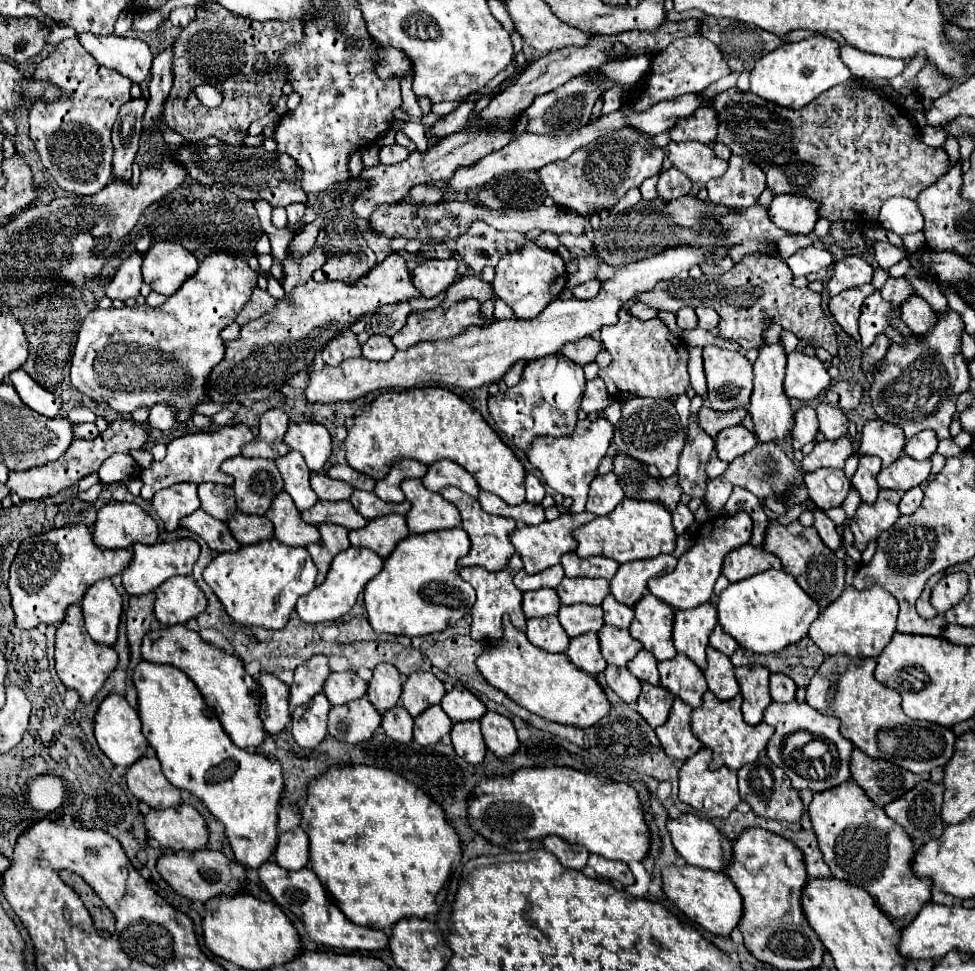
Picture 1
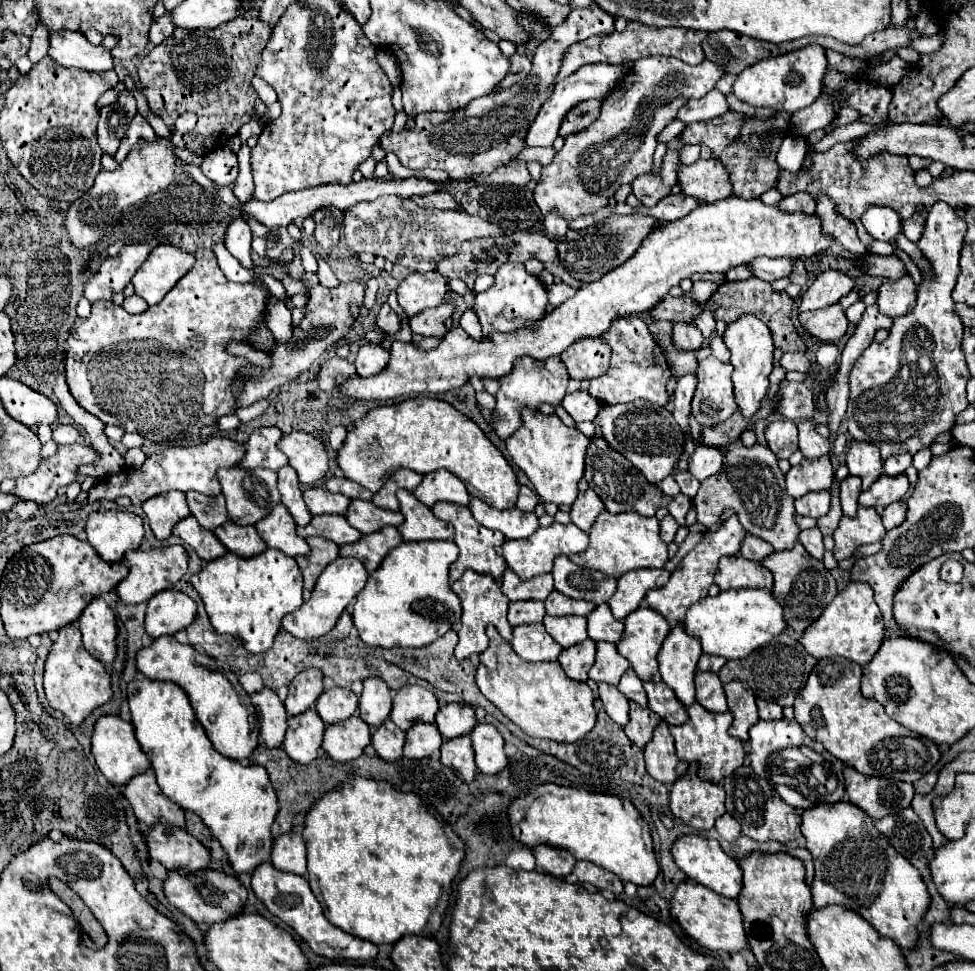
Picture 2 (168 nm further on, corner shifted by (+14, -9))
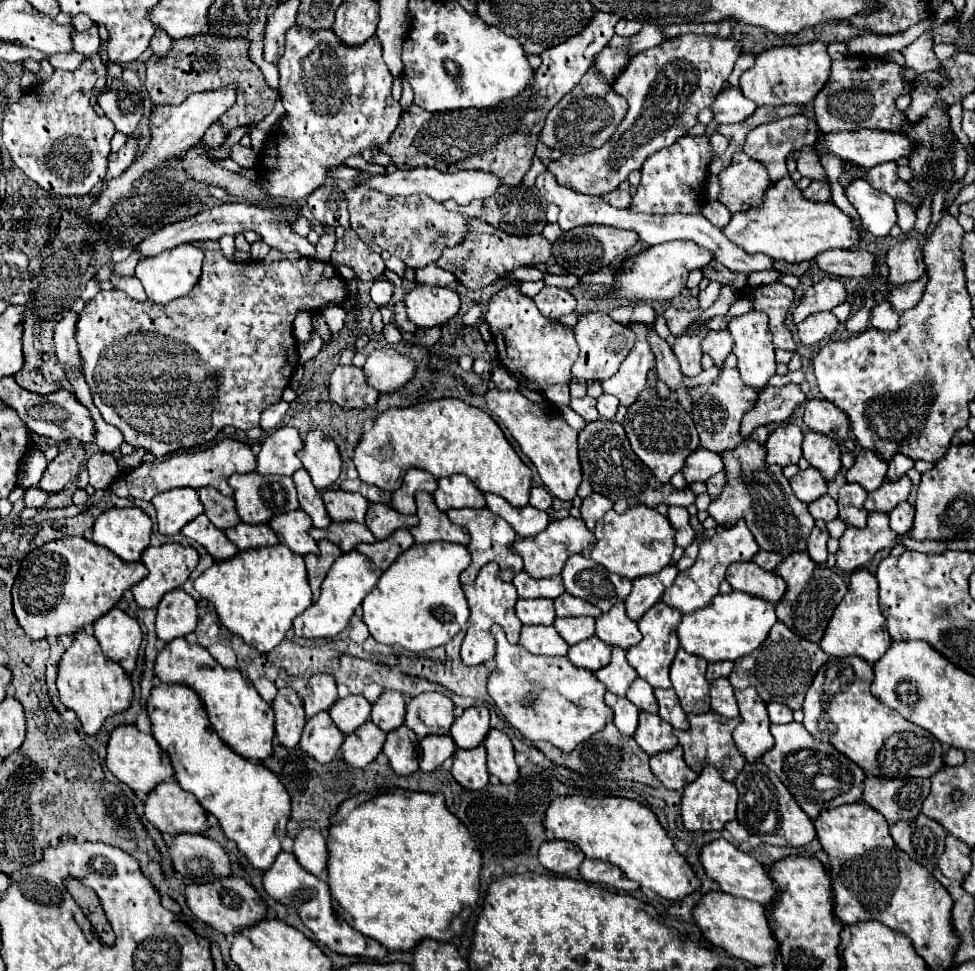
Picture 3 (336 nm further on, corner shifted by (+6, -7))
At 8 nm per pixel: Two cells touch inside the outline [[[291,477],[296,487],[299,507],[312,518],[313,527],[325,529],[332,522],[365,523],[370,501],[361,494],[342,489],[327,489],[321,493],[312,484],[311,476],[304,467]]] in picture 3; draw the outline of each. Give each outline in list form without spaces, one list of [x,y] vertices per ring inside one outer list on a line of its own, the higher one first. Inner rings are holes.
[[[303,467],[291,477],[296,487],[299,507],[312,518],[313,527],[325,529],[330,526],[332,520],[326,511],[322,494],[312,484],[309,472]]]
[[[327,489],[322,492],[326,511],[332,522],[359,522],[365,523],[366,512],[370,501],[361,494],[345,492],[344,490]]]

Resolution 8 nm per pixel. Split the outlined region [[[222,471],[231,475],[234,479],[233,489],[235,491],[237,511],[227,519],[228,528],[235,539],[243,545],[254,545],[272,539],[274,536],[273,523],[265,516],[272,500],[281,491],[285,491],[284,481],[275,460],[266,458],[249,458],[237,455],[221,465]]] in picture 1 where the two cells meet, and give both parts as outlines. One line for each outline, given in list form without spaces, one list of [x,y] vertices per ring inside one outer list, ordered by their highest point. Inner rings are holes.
[[[237,455],[221,465],[234,479],[237,510],[265,516],[272,500],[285,491],[284,481],[275,460]]]
[[[237,510],[227,519],[227,525],[241,546],[258,544],[274,536],[273,523],[266,516],[246,514]]]

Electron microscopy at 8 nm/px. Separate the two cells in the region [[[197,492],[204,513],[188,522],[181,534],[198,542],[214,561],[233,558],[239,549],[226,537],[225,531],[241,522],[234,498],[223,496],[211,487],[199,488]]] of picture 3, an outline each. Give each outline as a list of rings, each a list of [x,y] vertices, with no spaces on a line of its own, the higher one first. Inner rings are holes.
[[[211,487],[199,488],[197,492],[203,504],[203,514],[206,514],[216,528],[226,531],[241,522],[233,497],[223,496],[216,488]]]
[[[206,514],[195,516],[182,528],[181,534],[198,542],[214,561],[233,558],[239,551],[238,547],[226,537],[225,531],[216,528]]]

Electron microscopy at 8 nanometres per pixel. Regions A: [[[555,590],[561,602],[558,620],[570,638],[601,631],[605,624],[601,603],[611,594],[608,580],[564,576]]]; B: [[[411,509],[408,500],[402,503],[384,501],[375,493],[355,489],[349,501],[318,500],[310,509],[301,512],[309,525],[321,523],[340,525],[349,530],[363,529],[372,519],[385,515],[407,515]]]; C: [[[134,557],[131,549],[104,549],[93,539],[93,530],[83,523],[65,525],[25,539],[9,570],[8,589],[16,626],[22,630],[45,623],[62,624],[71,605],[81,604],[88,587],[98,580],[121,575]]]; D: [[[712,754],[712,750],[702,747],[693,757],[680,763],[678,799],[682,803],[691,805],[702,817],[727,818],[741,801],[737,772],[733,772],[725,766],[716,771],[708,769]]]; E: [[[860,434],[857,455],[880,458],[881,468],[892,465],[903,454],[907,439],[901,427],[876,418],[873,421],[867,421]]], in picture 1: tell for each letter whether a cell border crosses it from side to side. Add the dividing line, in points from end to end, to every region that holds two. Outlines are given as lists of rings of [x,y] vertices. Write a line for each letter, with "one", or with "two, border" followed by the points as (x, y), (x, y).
A: two, border (561, 604), (584, 603), (600, 606)
B: two, border (348, 502), (359, 512), (369, 521)
C: one
D: one
E: one

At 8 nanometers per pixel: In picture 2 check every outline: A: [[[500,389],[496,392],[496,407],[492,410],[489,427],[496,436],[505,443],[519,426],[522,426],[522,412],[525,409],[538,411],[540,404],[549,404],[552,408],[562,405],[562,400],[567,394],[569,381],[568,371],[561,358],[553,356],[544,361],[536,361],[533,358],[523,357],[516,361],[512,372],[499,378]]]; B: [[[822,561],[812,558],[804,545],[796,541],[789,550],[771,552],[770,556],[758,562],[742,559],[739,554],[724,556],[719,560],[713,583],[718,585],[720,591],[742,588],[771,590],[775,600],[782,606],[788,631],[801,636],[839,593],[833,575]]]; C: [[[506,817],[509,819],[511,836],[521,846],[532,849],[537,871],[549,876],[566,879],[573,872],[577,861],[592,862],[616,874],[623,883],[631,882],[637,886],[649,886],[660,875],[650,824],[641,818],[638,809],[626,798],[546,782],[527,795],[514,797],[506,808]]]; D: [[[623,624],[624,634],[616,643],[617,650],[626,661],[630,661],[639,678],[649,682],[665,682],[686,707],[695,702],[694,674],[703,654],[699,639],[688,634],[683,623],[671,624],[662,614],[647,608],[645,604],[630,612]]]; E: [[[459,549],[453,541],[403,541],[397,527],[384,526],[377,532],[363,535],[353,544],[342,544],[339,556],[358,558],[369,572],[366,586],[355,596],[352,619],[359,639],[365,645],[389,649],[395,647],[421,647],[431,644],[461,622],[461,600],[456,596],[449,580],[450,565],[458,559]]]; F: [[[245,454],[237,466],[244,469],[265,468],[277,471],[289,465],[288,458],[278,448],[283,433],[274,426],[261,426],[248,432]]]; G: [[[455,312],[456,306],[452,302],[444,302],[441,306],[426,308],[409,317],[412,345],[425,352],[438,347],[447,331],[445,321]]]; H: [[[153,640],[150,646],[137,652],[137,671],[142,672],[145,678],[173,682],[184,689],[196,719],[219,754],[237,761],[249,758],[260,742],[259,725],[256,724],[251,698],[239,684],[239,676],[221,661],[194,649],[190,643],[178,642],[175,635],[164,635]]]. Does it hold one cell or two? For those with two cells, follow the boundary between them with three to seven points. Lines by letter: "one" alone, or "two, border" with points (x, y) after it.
A: one
B: two, border (761, 561), (772, 575), (771, 589)
C: two, border (532, 849), (540, 843), (561, 847), (565, 848), (577, 860)
D: two, border (672, 624), (656, 655), (661, 680)
E: two, border (403, 543), (394, 547), (377, 568), (369, 574)
F: one
G: two, border (413, 335), (428, 336), (442, 337)
H: one

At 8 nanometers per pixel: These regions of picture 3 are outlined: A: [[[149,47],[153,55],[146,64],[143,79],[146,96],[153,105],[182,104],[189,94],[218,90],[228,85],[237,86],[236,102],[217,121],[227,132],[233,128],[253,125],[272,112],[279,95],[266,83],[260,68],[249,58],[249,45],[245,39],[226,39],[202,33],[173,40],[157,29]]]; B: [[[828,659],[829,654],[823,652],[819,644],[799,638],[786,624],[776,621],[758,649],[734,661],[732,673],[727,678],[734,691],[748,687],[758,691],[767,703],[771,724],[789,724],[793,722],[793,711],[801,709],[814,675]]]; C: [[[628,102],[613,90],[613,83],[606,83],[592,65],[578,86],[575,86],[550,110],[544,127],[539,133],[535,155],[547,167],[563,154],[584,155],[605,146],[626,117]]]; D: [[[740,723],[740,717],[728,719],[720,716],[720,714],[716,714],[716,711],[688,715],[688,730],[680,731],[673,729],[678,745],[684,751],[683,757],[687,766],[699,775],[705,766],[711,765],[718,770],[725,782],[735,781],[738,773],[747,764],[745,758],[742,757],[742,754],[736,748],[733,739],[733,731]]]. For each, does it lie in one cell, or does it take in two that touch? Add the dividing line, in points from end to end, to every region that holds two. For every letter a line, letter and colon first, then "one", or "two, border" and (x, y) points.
A: two, border (173, 40), (165, 57), (152, 55)
B: two, border (767, 703), (778, 701), (787, 705), (792, 711)
C: two, border (539, 141), (547, 147), (556, 148), (563, 153)
D: one

